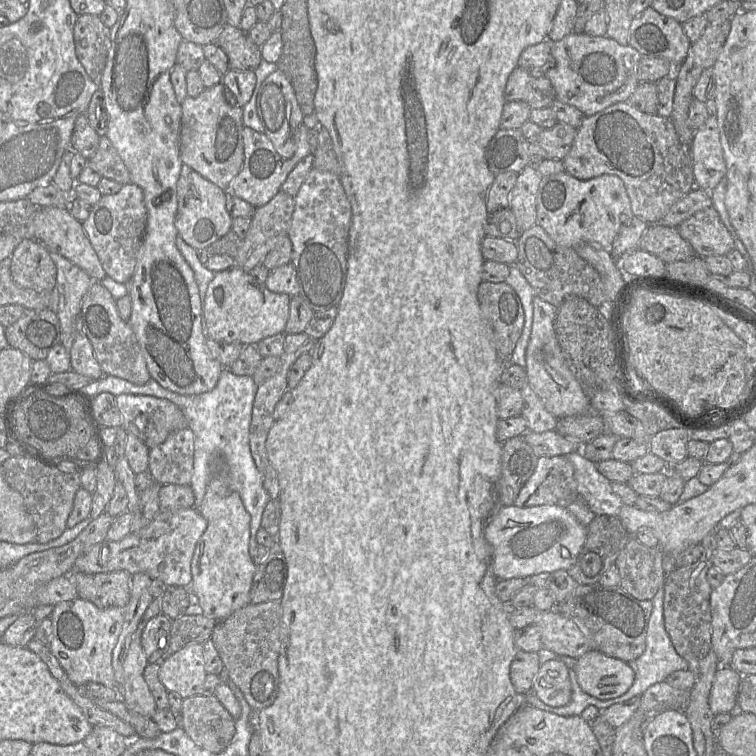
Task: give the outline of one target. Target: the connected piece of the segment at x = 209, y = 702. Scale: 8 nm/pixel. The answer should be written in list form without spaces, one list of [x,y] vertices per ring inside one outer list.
[[[214,695],[184,698],[180,715],[187,735],[212,753],[223,751],[235,734],[235,719]]]

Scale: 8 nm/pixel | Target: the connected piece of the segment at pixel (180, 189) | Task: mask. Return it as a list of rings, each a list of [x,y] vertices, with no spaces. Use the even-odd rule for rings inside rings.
[[[182,164],[177,181],[178,208],[175,227],[182,239],[194,249],[206,248],[231,230],[232,217],[226,209],[226,191]]]

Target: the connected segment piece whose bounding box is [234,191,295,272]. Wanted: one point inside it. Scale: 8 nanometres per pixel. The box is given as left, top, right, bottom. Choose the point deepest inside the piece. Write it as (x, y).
(269, 225)

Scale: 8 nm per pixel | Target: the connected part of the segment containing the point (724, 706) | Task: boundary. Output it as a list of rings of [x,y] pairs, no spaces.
[[[730,666],[718,668],[709,696],[709,707],[714,715],[730,713],[735,707],[742,677]]]

